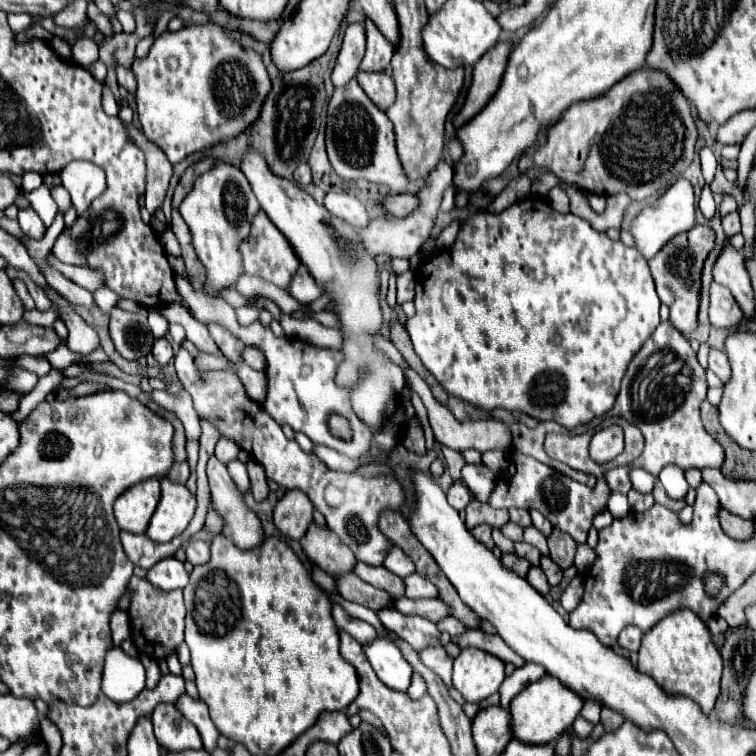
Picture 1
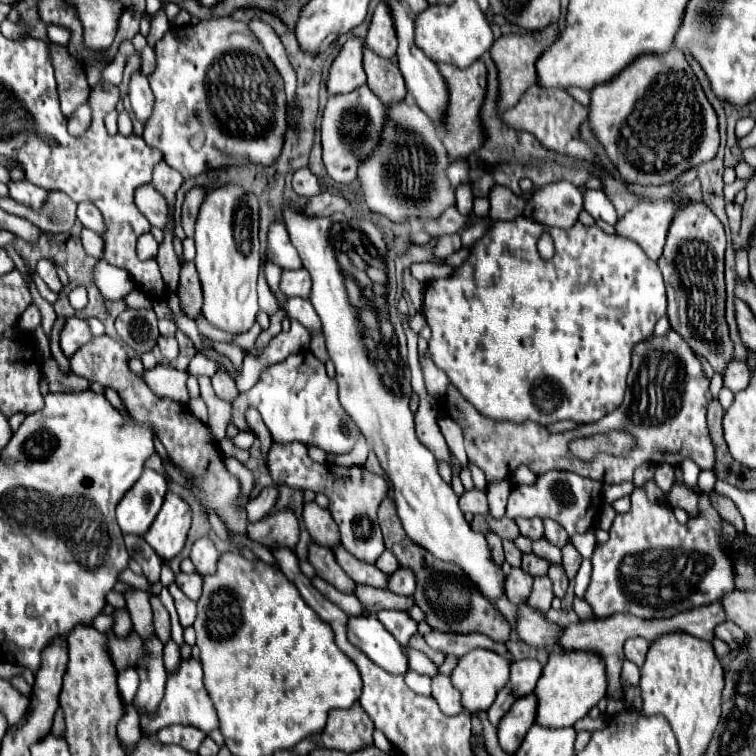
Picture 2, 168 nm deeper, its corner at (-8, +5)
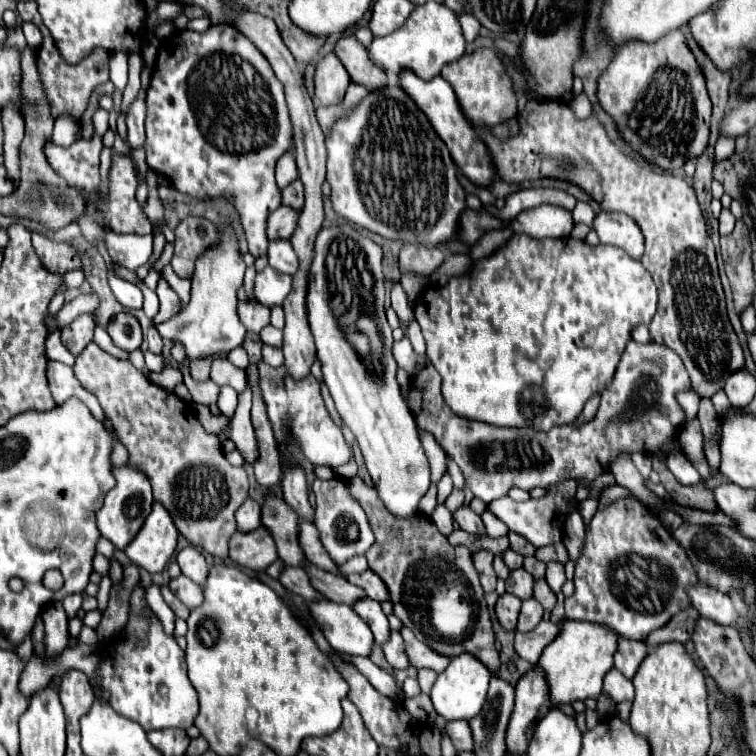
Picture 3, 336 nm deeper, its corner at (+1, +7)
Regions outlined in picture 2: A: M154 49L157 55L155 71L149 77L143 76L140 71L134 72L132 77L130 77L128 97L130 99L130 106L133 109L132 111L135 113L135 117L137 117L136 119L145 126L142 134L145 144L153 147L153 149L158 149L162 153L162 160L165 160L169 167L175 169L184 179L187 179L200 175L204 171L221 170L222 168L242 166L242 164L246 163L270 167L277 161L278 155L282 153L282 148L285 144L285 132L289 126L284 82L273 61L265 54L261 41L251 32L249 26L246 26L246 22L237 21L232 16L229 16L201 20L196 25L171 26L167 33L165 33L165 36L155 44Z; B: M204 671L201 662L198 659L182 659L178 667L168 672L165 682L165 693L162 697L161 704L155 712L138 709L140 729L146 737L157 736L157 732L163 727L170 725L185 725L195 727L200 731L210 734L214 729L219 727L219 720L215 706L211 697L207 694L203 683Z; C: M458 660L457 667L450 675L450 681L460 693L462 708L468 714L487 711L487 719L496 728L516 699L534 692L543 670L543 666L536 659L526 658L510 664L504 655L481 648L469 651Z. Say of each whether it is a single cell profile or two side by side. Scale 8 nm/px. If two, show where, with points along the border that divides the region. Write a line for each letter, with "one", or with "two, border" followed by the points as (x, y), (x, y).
A: two, border (148, 77), (147, 80), (154, 97), (154, 102), (145, 126)
B: one
C: two, border (510, 664), (508, 680), (496, 693), (487, 710)

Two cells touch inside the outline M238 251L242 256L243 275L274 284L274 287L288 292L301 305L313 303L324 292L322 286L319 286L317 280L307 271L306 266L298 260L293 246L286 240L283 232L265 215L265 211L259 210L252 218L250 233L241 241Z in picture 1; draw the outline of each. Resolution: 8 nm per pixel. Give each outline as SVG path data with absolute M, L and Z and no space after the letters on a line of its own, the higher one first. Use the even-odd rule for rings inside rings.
M262 210L252 218L250 233L241 241L238 251L242 256L243 275L260 278L284 292L289 290L290 281L293 281L294 273L297 273L299 265L302 264L289 240L286 240L283 232L275 227Z
M304 264L299 265L297 273L294 273L293 281L290 281L290 287L287 291L293 296L297 303L301 305L309 305L317 300L324 292L322 286L319 286L317 280L310 275Z

